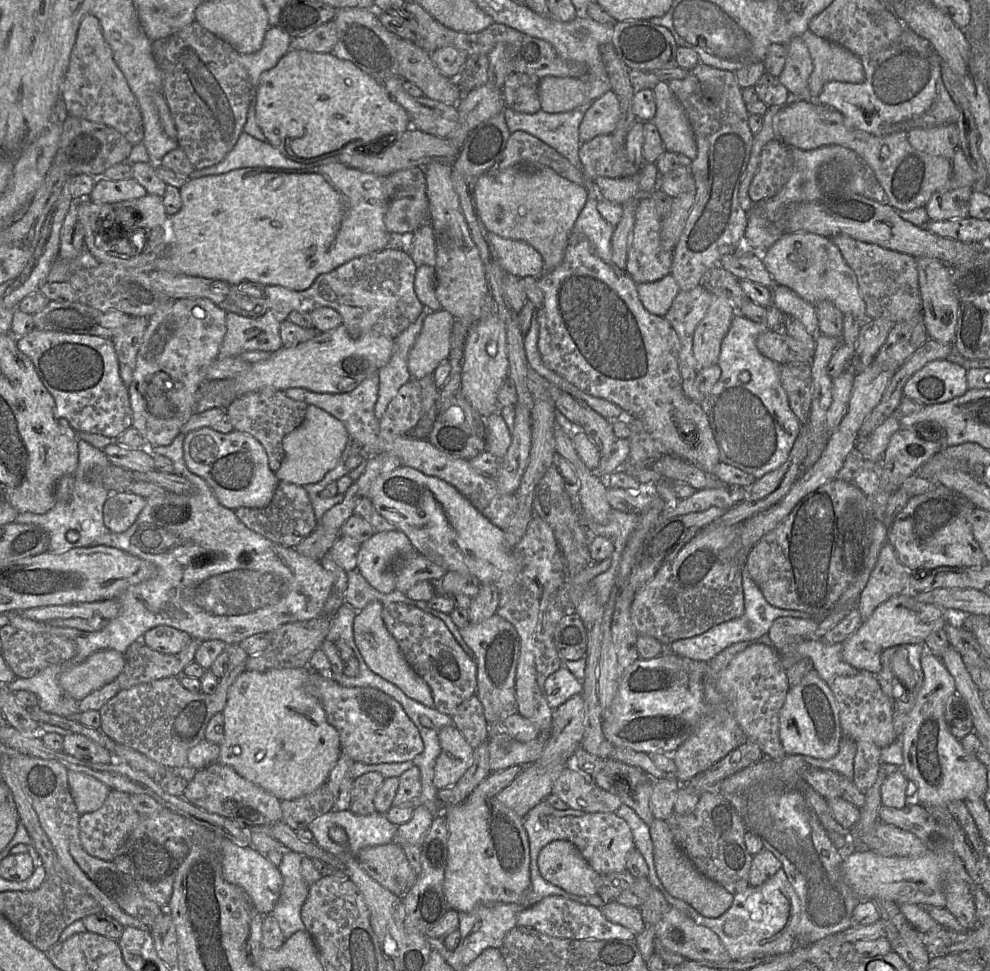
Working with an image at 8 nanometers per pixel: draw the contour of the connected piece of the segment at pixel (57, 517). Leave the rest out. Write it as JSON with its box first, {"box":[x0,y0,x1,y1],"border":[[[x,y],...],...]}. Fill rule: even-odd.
{"box":[16,439,110,554],"border":[[[78,439],[78,463],[74,472],[75,485],[72,498],[68,502],[57,502],[48,512],[44,514],[19,513],[16,523],[32,524],[44,528],[49,536],[50,543],[48,551],[53,554],[63,554],[74,548],[85,548],[91,546],[94,541],[110,532],[103,522],[103,505],[110,492],[105,488],[93,485],[87,481],[87,471],[93,466],[104,467],[110,462],[101,449],[98,449],[83,439]],[[75,530],[79,538],[75,542],[67,540],[67,532]]]}

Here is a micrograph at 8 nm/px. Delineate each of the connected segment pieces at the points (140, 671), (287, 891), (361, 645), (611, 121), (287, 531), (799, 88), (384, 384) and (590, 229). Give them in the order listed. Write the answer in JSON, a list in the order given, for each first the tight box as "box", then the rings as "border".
[{"box":[117,638,201,690],"border":[[[192,638],[177,654],[162,654],[144,645],[133,659],[127,659],[122,673],[117,677],[121,690],[168,677],[180,677],[184,669],[194,662],[201,644]]]},{"box":[270,851,309,940],"border":[[[285,851],[279,866],[283,887],[279,902],[270,914],[278,921],[285,940],[297,931],[306,930],[301,909],[308,896],[309,886],[302,877],[303,856],[295,851]]]},{"box":[353,601,434,708],"border":[[[371,601],[362,610],[357,611],[353,622],[354,640],[365,663],[371,671],[396,685],[406,696],[433,708],[434,700],[429,685],[406,661],[397,641],[384,624],[381,615],[382,609],[383,604],[380,601]]]},{"box":[579,89,620,144],"border":[[[611,89],[594,100],[579,127],[581,144],[596,136],[612,134],[620,118],[620,102]]]},{"box":[234,481,317,547],"border":[[[279,481],[268,505],[260,508],[239,507],[234,510],[238,519],[250,530],[284,547],[295,547],[317,526],[313,506],[308,492],[303,486]]]},{"box":[778,37,817,102],"border":[[[794,37],[787,44],[785,65],[778,80],[791,95],[799,99],[817,102],[809,94],[809,78],[813,62],[802,37]]]},{"box":[375,311,426,419],"border":[[[426,311],[394,339],[390,360],[378,370],[379,390],[375,415],[380,419],[398,390],[412,377],[408,370],[408,355],[424,323]]]},{"box":[573,174,615,263],"border":[[[586,174],[585,176],[587,201],[576,220],[573,234],[587,239],[594,253],[603,261],[610,263],[615,228],[598,211],[597,204],[601,197],[593,181]]]}]

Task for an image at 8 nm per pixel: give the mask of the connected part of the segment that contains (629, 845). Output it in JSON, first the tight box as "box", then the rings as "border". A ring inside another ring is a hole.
{"box":[559,812,635,875],"border":[[[587,812],[581,816],[564,816],[559,822],[566,833],[566,840],[577,847],[599,875],[627,870],[627,857],[635,844],[629,825],[616,813]]]}

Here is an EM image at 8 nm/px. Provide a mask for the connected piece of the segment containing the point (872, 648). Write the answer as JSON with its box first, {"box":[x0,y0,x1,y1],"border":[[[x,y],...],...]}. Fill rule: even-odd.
{"box":[842,591,949,674],"border":[[[906,591],[879,605],[859,629],[843,642],[842,659],[858,671],[877,674],[881,670],[881,654],[892,646],[923,643],[933,631],[944,629],[949,617],[944,610],[915,599]]]}

